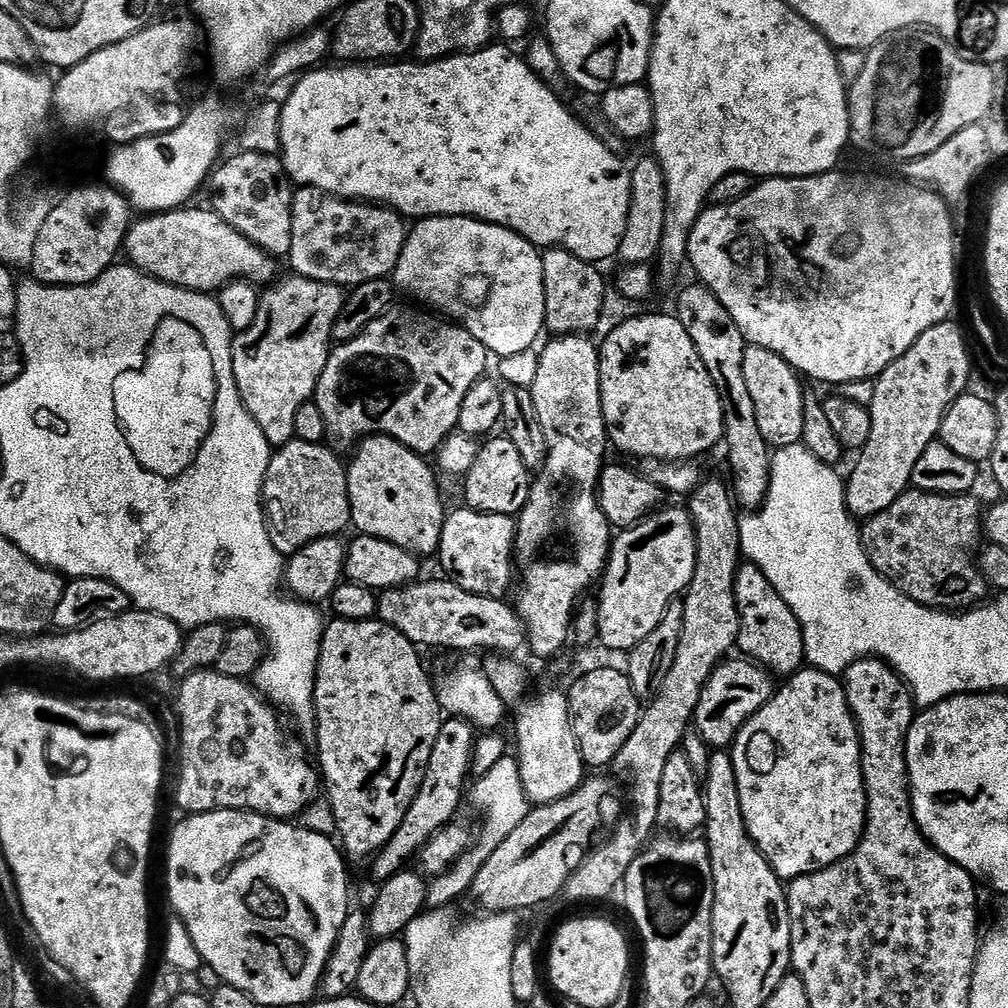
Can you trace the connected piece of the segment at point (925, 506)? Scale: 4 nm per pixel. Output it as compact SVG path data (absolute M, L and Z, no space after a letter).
M915 490L903 492L894 506L882 510L882 514L871 517L865 523L868 525L863 525L862 551L868 556L869 565L877 568L911 600L927 608L959 612L977 607L989 595L990 589L974 559L982 544L982 507L974 497L972 494L947 496Z

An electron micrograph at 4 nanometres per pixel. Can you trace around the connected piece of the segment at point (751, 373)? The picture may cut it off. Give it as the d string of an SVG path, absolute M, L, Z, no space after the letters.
M748 344L742 358L742 374L750 390L750 399L754 402L758 430L762 430L762 438L766 438L768 447L775 450L801 443L806 388L805 385L800 385L800 373L791 368L786 358L782 358L774 350L766 350L757 344Z

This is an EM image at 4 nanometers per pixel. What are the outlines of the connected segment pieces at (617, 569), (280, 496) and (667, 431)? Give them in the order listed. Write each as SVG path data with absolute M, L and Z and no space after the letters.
M661 507L652 513L646 519L635 524L632 528L625 528L613 539L612 546L608 554L608 562L602 573L602 579L599 581L600 600L596 604L596 635L599 643L604 643L612 652L621 652L627 654L636 648L646 638L646 634L650 634L650 630L654 630L654 626L658 626L658 622L662 622L662 614L666 614L666 610L670 606L670 602L674 599L683 597L687 592L690 582L694 578L694 570L696 569L696 531L692 525L692 514L687 507L684 508L667 508Z
M291 440L286 446L275 449L272 461L264 475L262 503L264 515L268 521L270 542L274 542L277 552L287 558L292 553L310 546L318 538L339 537L340 532L349 531L352 522L350 498L348 497L348 470L345 461L340 461L331 447L314 442Z
M656 312L653 316L632 316L624 320L608 337L600 349L600 393L602 394L602 414L604 424L608 428L608 438L613 449L625 452L628 456L637 456L640 460L656 460L652 462L692 462L703 452L708 452L724 438L724 415L722 414L722 398L718 394L718 386L714 386L714 378L710 378L710 370L706 370L702 358L698 358L698 346L694 346L694 338L686 334L686 326L674 314L663 316Z

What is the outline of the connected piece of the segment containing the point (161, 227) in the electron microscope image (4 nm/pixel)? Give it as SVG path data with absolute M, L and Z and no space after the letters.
M192 207L157 212L137 219L124 240L126 256L128 252L132 259L129 260L131 267L165 280L176 288L189 288L191 292L205 294L219 293L231 280L246 280L260 286L263 280L272 282L277 279L277 261L273 257L250 242L250 238L238 234L238 230L234 230L234 226L230 226L230 222L222 219L211 207Z

